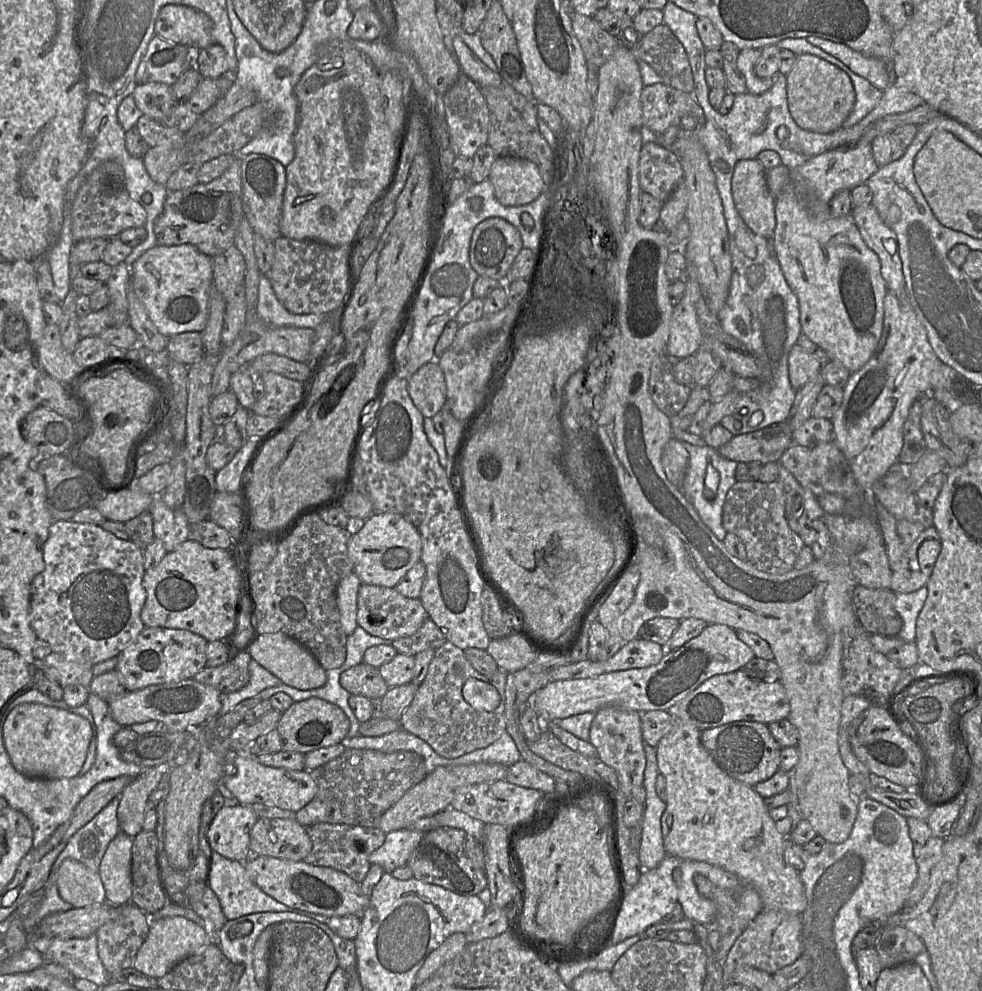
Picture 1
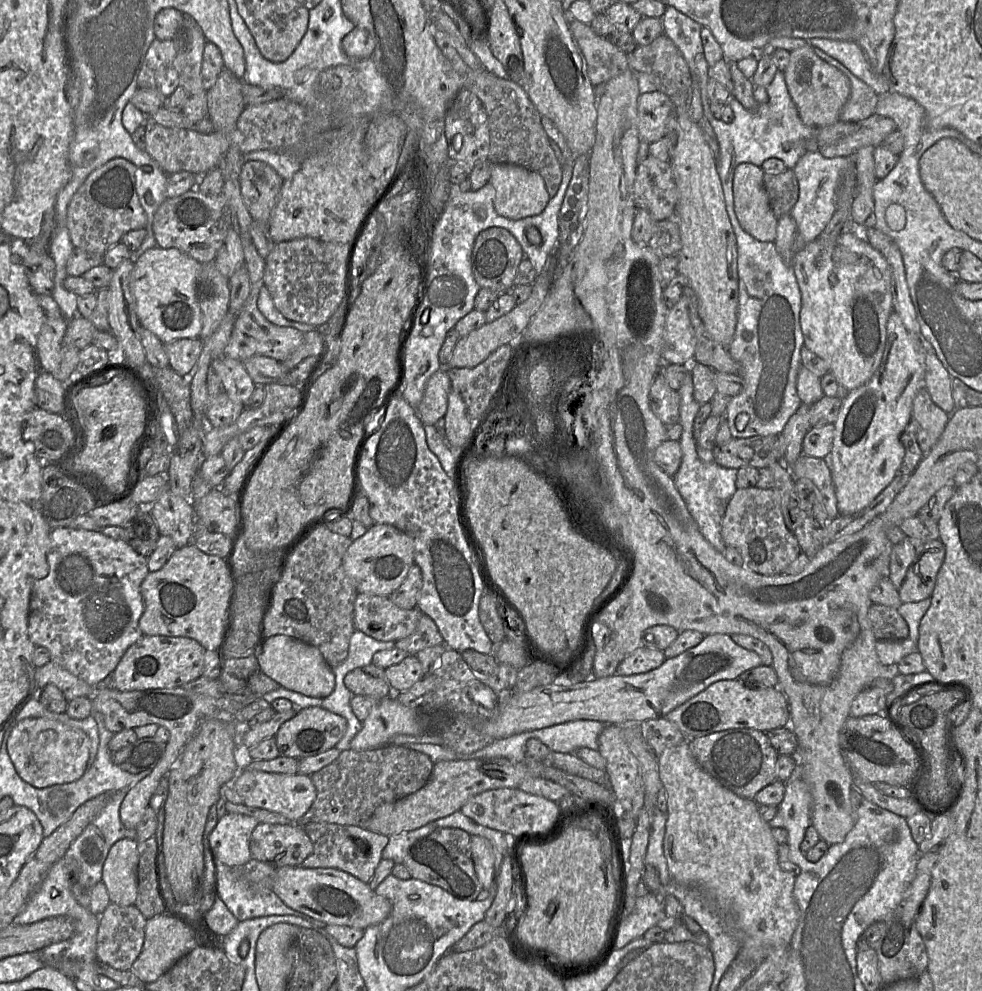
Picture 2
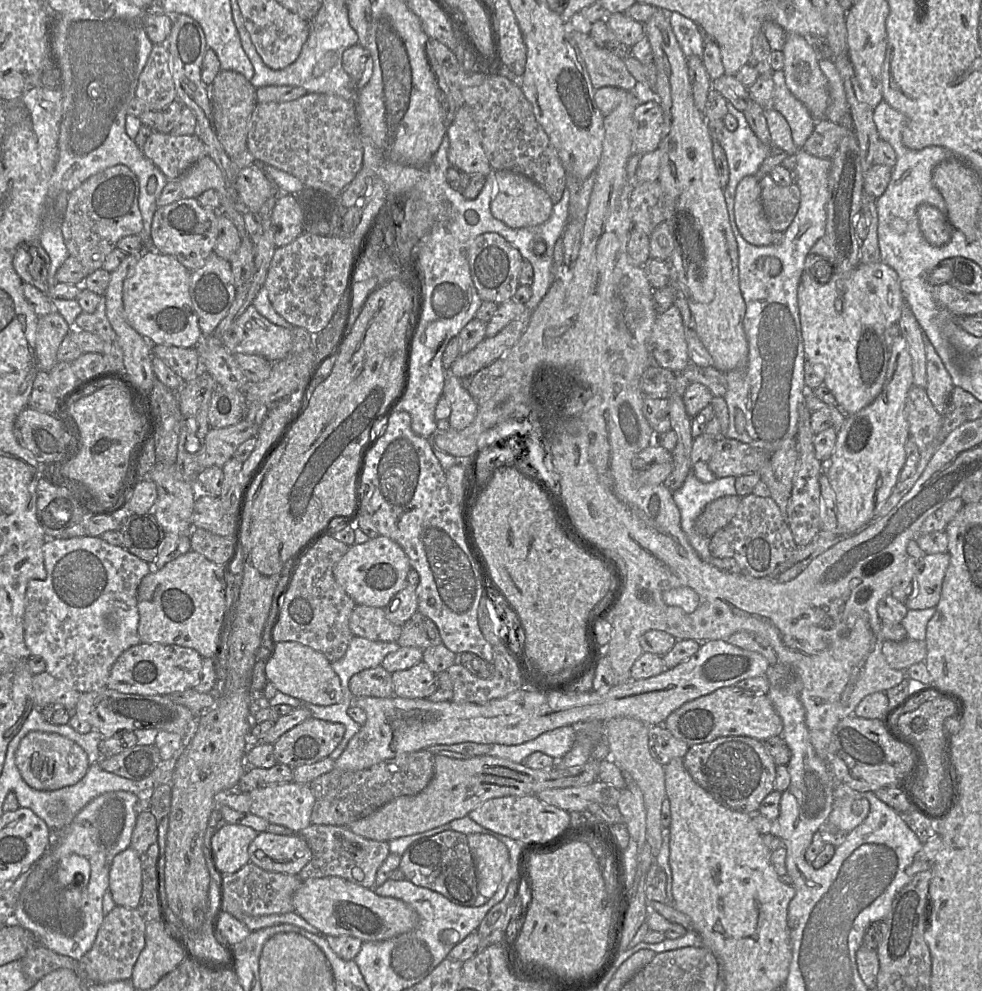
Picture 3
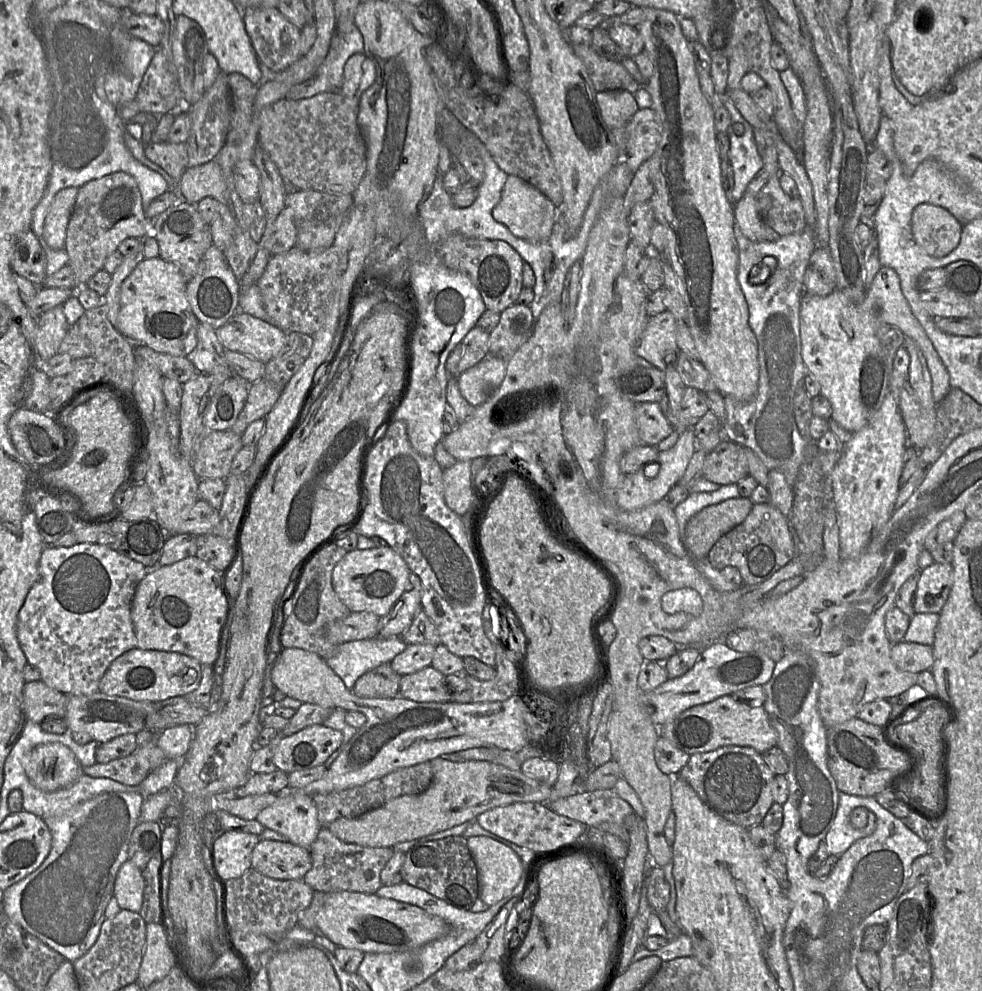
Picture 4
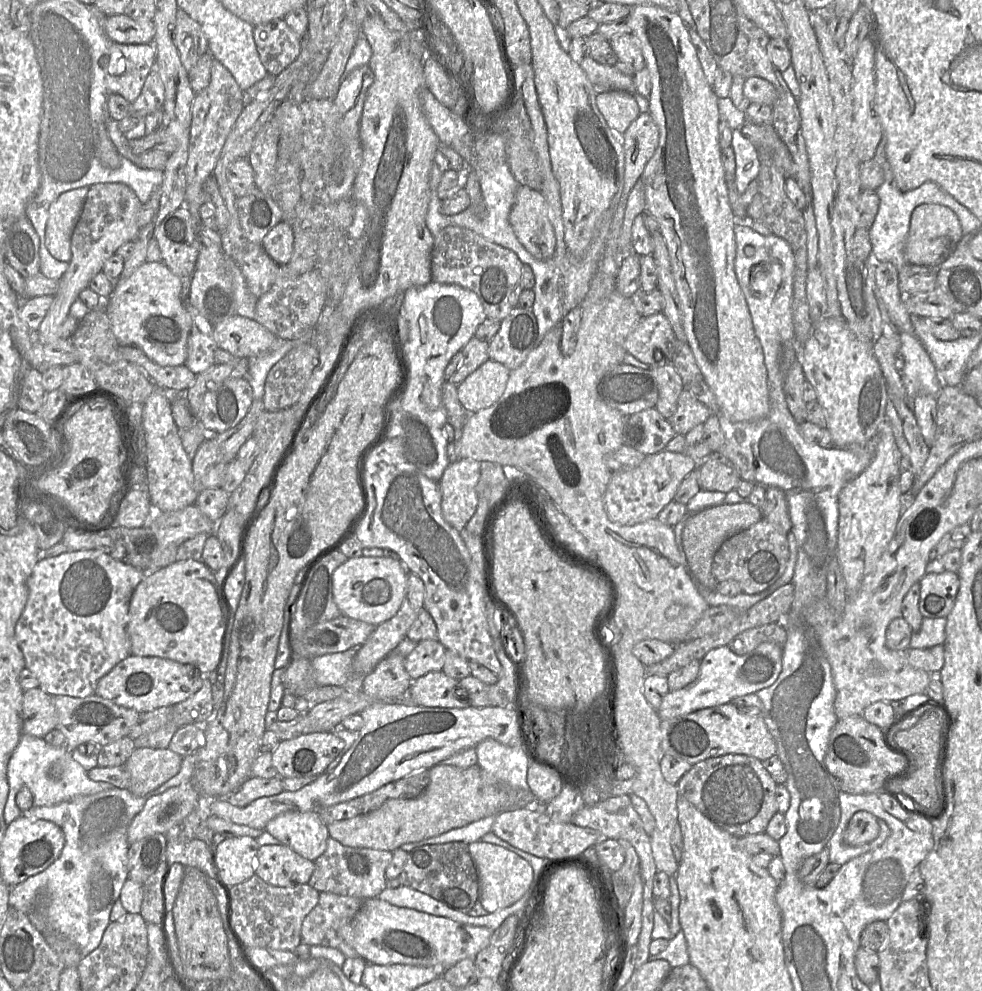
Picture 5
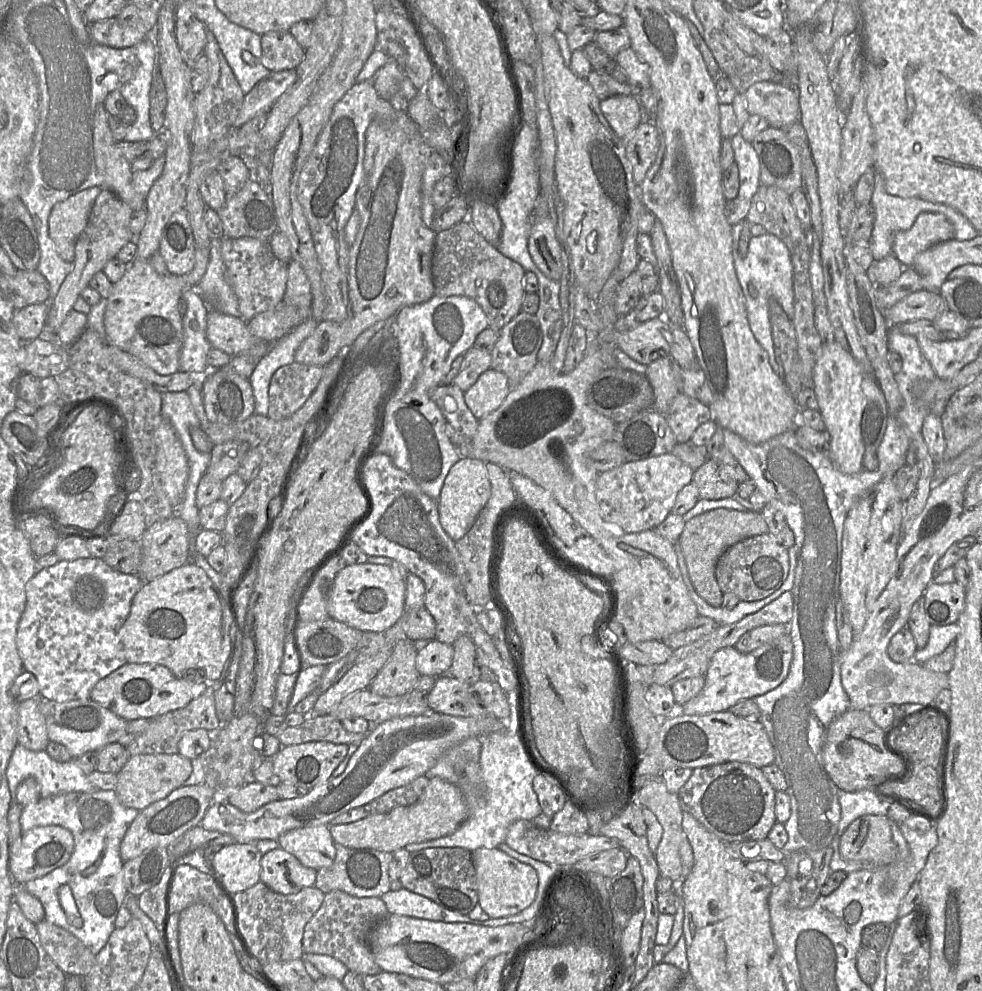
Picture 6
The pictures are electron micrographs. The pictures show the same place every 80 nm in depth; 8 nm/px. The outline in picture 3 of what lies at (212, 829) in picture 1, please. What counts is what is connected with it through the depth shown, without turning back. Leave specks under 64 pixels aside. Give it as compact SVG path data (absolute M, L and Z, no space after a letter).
M226 823L212 837L212 857L221 875L233 874L249 861L249 846L259 832L242 825Z

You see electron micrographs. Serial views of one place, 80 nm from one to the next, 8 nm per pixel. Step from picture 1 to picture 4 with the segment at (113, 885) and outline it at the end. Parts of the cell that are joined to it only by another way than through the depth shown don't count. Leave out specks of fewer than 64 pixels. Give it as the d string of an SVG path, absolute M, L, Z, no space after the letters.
M130 860L120 867L115 883L113 896L121 909L139 913L143 900L144 880L139 869Z

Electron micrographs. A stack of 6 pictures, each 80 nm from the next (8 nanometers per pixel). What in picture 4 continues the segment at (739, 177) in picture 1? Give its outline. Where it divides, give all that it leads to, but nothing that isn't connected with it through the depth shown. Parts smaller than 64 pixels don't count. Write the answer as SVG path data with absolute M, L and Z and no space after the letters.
M745 193L733 209L734 223L738 224L742 234L753 242L765 240L765 224L756 204L756 197Z

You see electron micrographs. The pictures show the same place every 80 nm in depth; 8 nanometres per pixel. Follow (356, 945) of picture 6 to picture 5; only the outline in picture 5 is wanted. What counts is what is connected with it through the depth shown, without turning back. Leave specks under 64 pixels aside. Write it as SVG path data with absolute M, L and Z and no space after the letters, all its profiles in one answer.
M320 892L317 905L303 920L302 943L310 946L320 945L335 948L347 958L358 957L359 955L353 947L353 920L363 902L364 899L359 897Z

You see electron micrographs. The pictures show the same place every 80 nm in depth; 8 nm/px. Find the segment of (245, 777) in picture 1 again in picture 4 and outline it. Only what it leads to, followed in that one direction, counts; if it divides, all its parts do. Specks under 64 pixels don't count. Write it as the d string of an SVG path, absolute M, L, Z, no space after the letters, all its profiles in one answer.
M290 789L274 794L278 794L277 800L263 809L256 819L265 828L284 835L287 841L310 851L322 828L313 798Z

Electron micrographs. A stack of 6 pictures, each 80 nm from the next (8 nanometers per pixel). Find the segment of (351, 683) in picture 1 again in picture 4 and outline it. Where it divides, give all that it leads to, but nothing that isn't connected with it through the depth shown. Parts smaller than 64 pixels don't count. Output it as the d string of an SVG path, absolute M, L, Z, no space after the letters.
M384 663L361 675L352 691L364 698L394 698L399 695L401 675L396 673L390 663Z

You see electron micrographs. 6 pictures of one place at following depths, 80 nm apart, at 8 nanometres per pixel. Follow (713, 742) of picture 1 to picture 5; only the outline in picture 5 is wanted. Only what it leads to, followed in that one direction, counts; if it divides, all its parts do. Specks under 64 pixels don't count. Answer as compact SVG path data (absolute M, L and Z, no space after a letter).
M727 754L698 762L677 787L679 794L711 822L736 837L766 832L771 818L778 812L777 783L762 761L752 756Z

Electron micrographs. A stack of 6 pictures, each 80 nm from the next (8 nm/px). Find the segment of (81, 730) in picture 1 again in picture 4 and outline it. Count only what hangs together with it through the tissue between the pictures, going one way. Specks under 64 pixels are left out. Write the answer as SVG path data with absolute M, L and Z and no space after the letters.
M52 742L36 746L24 759L24 769L36 788L53 792L73 784L84 767L70 748Z

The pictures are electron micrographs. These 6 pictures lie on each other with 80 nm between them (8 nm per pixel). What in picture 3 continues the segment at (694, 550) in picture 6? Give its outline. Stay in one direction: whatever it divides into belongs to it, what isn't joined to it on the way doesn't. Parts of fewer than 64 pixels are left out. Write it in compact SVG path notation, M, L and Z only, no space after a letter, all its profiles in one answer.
M725 496L709 503L697 517L694 528L703 537L712 538L735 516L741 497Z

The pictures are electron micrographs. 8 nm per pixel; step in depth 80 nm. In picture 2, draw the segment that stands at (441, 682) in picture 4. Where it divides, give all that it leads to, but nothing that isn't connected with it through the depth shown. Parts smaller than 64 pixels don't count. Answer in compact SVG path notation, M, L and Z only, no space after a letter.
M408 655L400 663L385 668L384 673L390 685L391 697L395 697L397 692L408 690L425 676L415 655Z

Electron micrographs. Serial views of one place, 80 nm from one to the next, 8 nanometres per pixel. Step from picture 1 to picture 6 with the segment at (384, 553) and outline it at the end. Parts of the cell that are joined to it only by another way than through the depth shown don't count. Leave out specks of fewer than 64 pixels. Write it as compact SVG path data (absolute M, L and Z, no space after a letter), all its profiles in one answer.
M384 564L346 565L336 575L327 605L329 617L362 632L384 632L403 614L406 581Z

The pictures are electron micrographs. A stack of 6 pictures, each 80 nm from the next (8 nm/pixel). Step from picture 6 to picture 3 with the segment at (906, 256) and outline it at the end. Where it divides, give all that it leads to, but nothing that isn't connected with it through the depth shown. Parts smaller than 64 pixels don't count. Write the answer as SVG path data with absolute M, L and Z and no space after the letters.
M929 204L919 205L917 217L922 235L928 243L940 247L950 241L952 227L947 217L936 207Z

